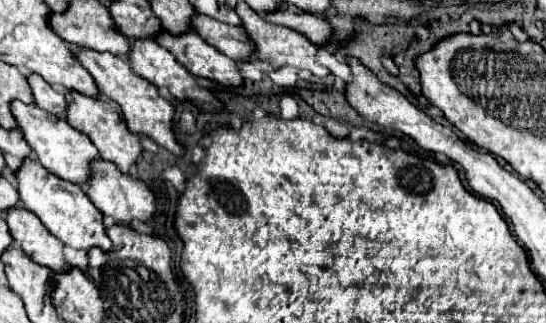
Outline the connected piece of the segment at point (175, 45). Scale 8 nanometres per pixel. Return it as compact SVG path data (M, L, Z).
M195 31L183 33L181 37L163 33L163 35L157 35L157 43L169 49L177 57L177 61L181 61L181 65L185 65L195 77L203 77L225 87L243 85L243 77L239 73L237 63L225 57L205 39L201 39L201 35L197 35Z

